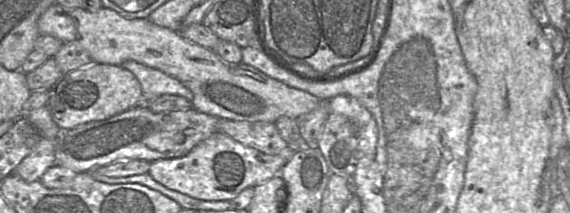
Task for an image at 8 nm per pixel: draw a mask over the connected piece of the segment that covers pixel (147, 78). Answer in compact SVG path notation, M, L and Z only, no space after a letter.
M126 61L121 65L132 72L141 84L142 103L150 103L161 95L179 95L192 102L193 94L179 80L164 72L136 61Z

